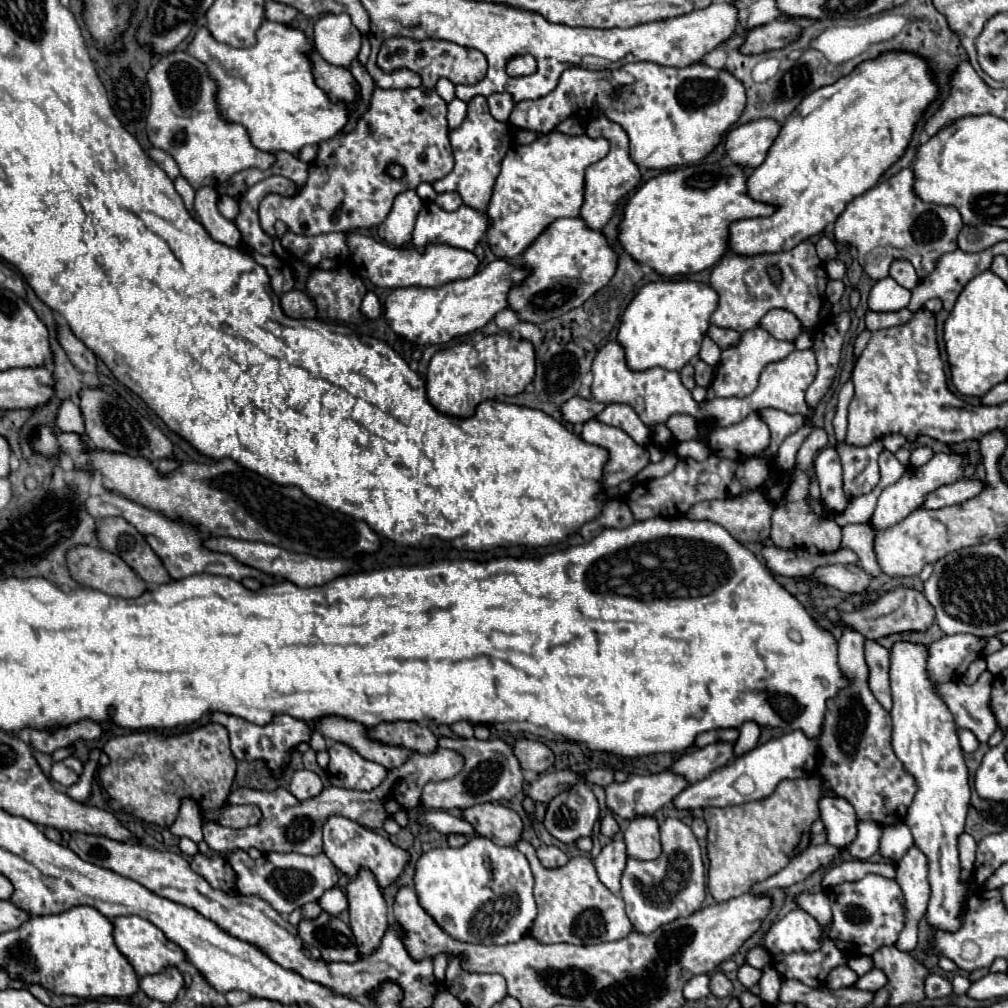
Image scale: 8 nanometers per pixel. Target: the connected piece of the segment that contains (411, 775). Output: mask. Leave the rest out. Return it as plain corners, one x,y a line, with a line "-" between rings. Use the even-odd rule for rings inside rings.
438,747
432,755
414,753
402,767
392,769
386,777
386,781
372,789
372,791
350,791
342,787
326,787
318,797
308,801
298,801
288,789
274,789
274,791
254,791
254,789
234,789
230,793
230,803
234,805
256,805
262,811
260,825
244,827
244,829
228,829
220,827
214,821
204,823
204,841
210,845
210,849
226,855
228,851
248,851
250,847
256,847
264,853
278,851
278,853
300,853
300,855
318,855
322,853
322,825
332,815
344,815
364,827
370,829
382,829
384,819
392,817
396,811
404,809
410,811
418,807
422,787
430,781
444,781
454,777
464,765
462,755
450,749

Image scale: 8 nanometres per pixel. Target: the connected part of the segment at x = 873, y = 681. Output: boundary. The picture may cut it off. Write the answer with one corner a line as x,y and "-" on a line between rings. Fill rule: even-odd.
866,641
866,663
870,667
870,689
874,697
880,701
880,705
890,711
892,709
892,697
890,697
890,681
888,681
888,669
890,669
890,653
876,641

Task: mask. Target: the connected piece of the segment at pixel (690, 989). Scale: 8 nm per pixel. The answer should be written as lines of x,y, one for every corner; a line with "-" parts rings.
696,975
694,979
690,979
684,987
684,997
688,1001
696,1001
696,999
704,999
710,995
710,989
708,989
708,983
710,983
710,977
708,975

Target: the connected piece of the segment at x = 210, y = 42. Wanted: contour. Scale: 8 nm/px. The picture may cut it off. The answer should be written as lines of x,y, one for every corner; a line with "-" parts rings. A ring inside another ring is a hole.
264,19
260,29
256,31
256,43
248,49
236,49
226,43
216,41
208,29
198,29
194,39
188,45
188,53
202,61
208,69
208,75
212,81
216,81
216,103
218,113
224,121
240,123
246,127
248,137
252,145
260,151
288,151
298,153
304,145
316,145
320,141
326,141
334,137
346,123
348,123
348,105
346,103
332,103
328,95
314,83
312,75
312,63
308,61
308,55
312,51
310,39
298,31
290,29
282,23
274,23

